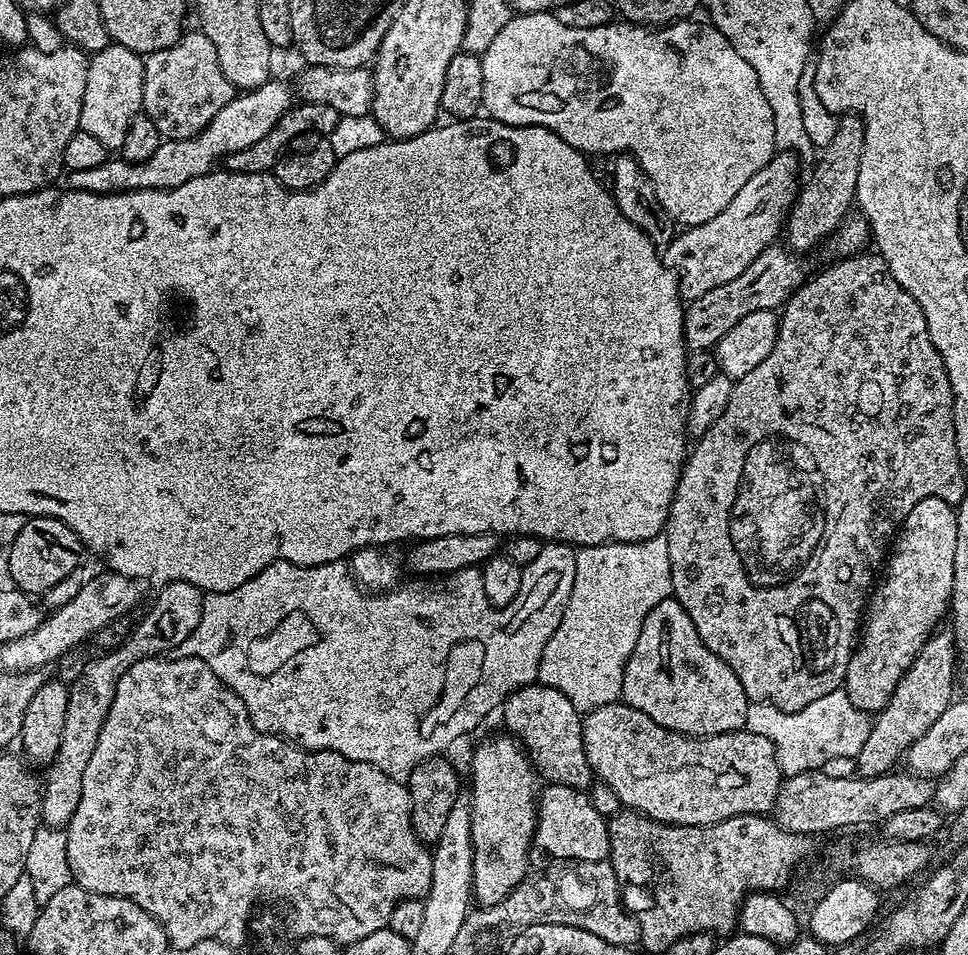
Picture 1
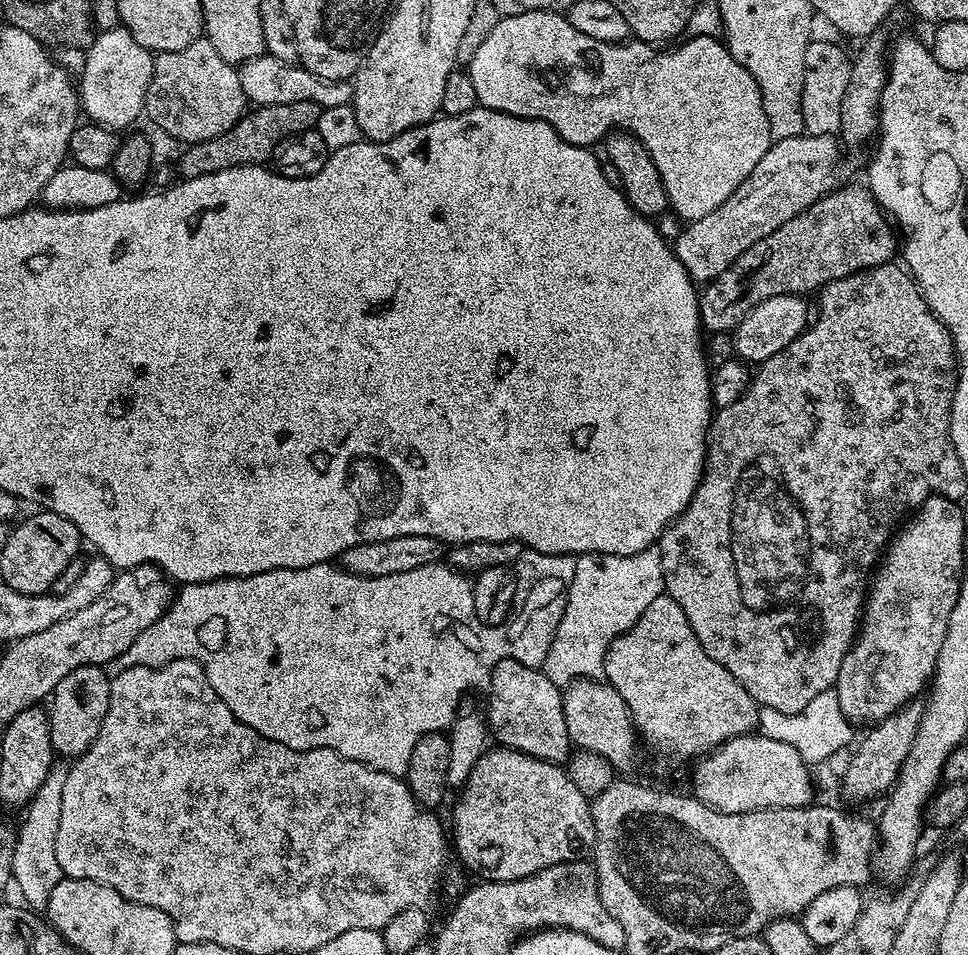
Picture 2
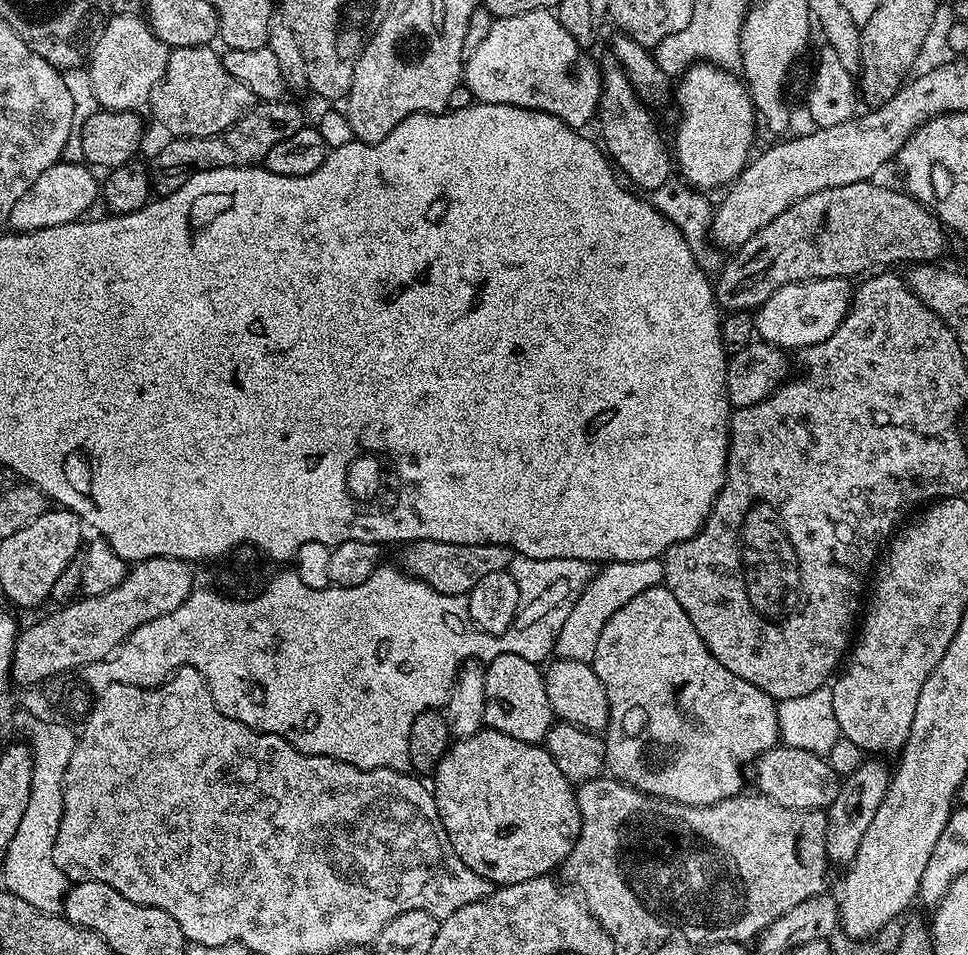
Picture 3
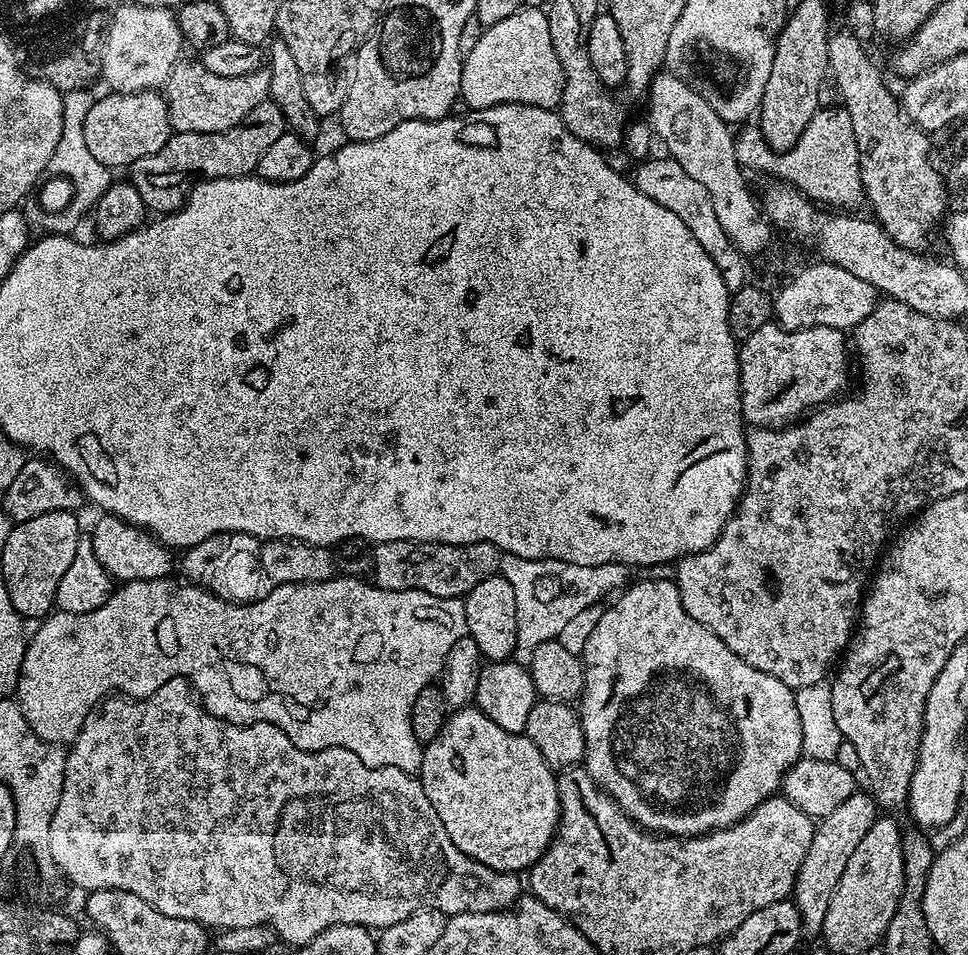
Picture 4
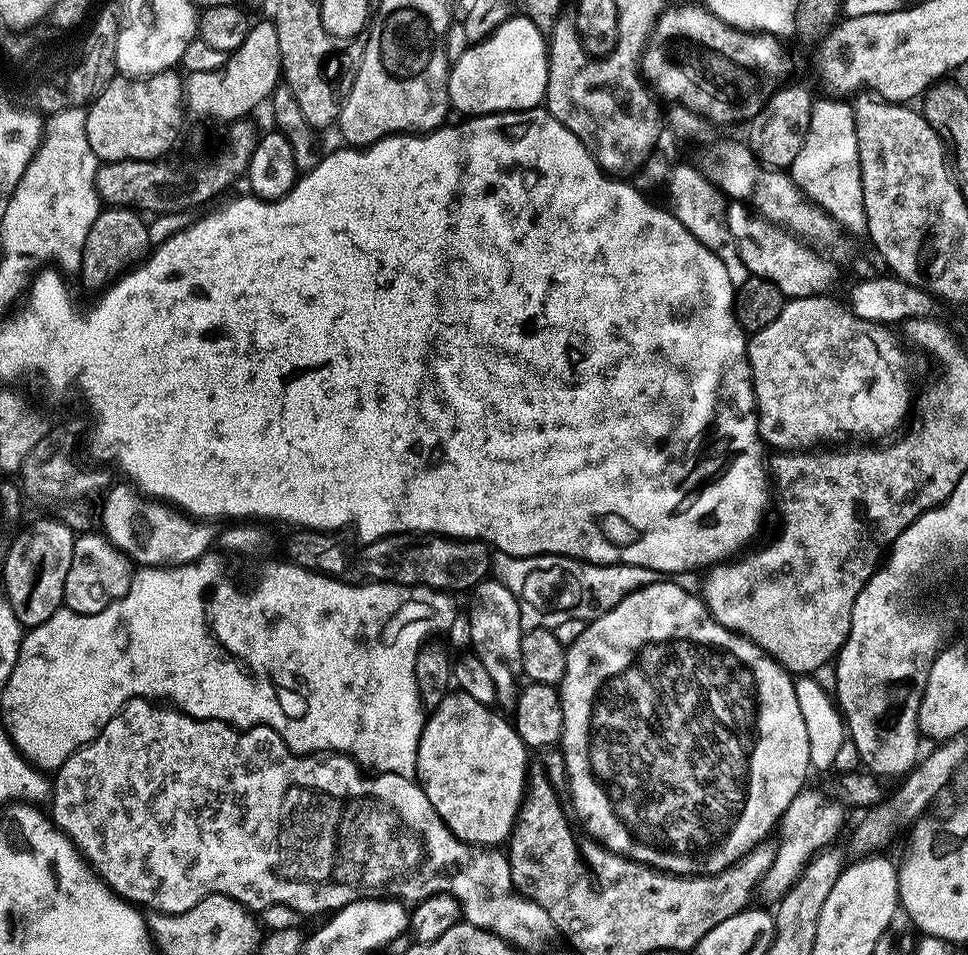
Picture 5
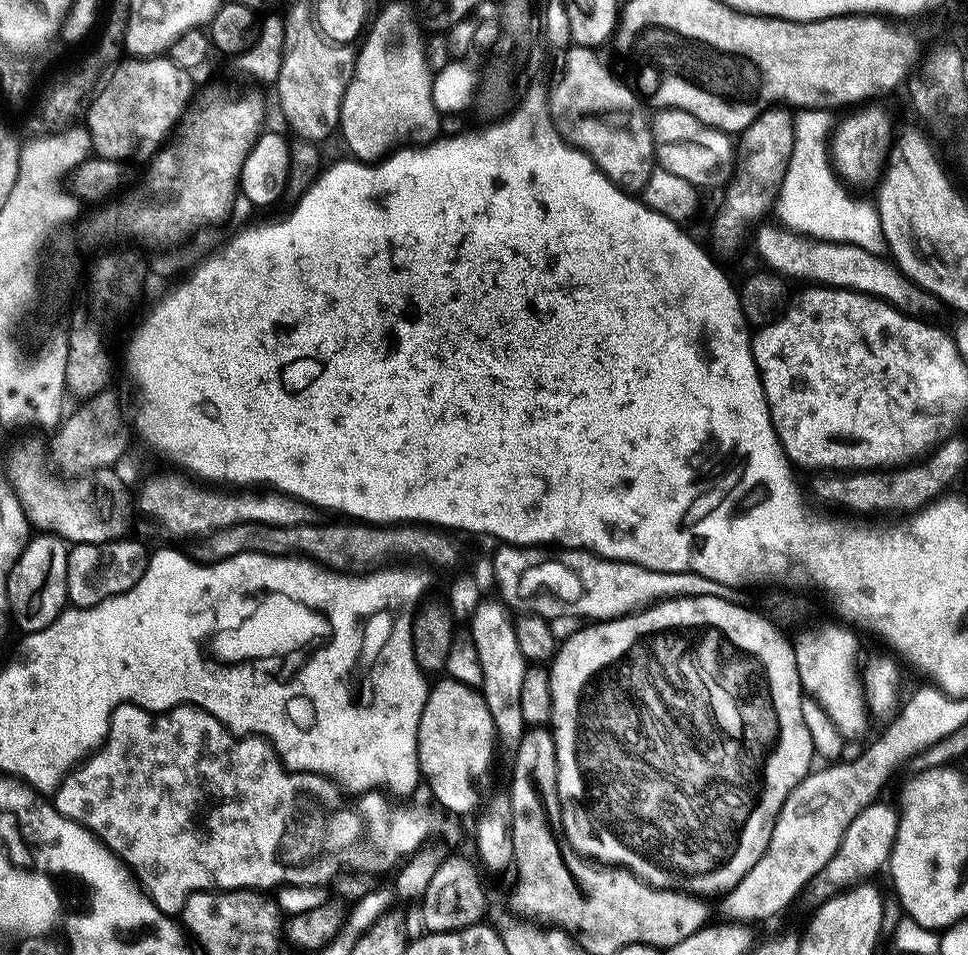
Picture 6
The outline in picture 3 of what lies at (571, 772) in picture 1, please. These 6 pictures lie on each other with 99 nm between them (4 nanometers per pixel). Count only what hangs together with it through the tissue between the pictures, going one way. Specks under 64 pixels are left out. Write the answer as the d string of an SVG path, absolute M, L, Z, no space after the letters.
M503 652L493 660L487 661L484 673L486 674L485 725L502 734L510 734L510 738L518 738L527 744L540 744L554 723L550 698L546 698L546 686L541 665L530 662L513 652Z

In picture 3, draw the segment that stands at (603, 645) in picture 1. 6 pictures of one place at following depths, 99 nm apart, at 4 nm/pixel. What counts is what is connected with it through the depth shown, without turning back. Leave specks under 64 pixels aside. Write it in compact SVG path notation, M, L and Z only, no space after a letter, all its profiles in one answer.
M659 559L630 562L629 564L612 562L601 568L604 569L601 572L599 569L593 575L592 581L582 590L578 602L574 602L574 610L570 610L566 622L562 622L562 630L558 633L554 649L555 655L559 659L587 660L591 662L594 658L594 650L598 650L598 638L602 634L602 626L606 626L606 622L610 622L610 618L614 614L618 614L618 610L622 610L622 606L626 606L626 602L630 602L630 598L634 598L634 594L642 594L642 590L650 590L664 583L664 565Z

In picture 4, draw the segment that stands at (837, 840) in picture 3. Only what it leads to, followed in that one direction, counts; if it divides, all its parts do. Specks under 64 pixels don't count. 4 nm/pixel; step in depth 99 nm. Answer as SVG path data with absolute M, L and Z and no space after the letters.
M857 790L813 827L810 850L806 850L806 858L802 858L794 889L794 903L804 927L805 937L819 937L823 933L826 910L830 906L830 898L834 898L834 890L838 890L838 882L846 870L846 862L850 862L854 850L858 850L858 842L866 838L866 830L874 826L877 818L876 801L867 791Z

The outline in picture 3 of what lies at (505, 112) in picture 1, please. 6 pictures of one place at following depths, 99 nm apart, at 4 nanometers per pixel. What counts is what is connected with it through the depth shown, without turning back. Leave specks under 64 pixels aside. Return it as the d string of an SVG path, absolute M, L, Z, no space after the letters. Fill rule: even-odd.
M539 8L538 10L530 10L526 14L514 14L513 16L501 16L493 19L490 26L490 34L486 34L485 40L478 45L478 50L474 50L474 54L470 54L470 58L464 65L462 80L465 85L472 91L473 97L481 104L509 104L510 106L518 106L519 108L529 108L530 110L538 110L550 114L554 118L558 118L562 122L566 122L572 128L577 130L583 129L583 124L593 123L594 117L597 115L600 107L600 66L595 59L591 60L588 56L583 56L582 45L571 36L556 19L555 15L547 8ZM697 62L679 77L674 102L680 107L680 125L676 128L674 164L679 175L699 190L720 188L732 183L747 166L756 140L758 113L739 75L714 64Z

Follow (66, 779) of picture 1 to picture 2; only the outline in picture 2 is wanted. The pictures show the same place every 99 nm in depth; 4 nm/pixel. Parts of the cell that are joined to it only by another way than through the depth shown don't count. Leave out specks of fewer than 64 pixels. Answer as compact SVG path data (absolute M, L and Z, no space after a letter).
M101 665L72 670L55 688L48 708L52 749L57 755L75 758L85 752L97 737L109 709L111 677Z

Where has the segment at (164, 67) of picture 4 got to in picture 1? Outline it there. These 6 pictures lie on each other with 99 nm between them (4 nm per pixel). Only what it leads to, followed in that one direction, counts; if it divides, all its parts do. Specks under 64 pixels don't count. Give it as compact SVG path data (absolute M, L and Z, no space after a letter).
M109 43L108 47L95 53L88 62L80 131L98 138L98 142L102 142L102 146L110 150L119 150L122 146L122 138L126 138L126 130L130 122L143 109L143 81L144 61L141 53L113 43Z

